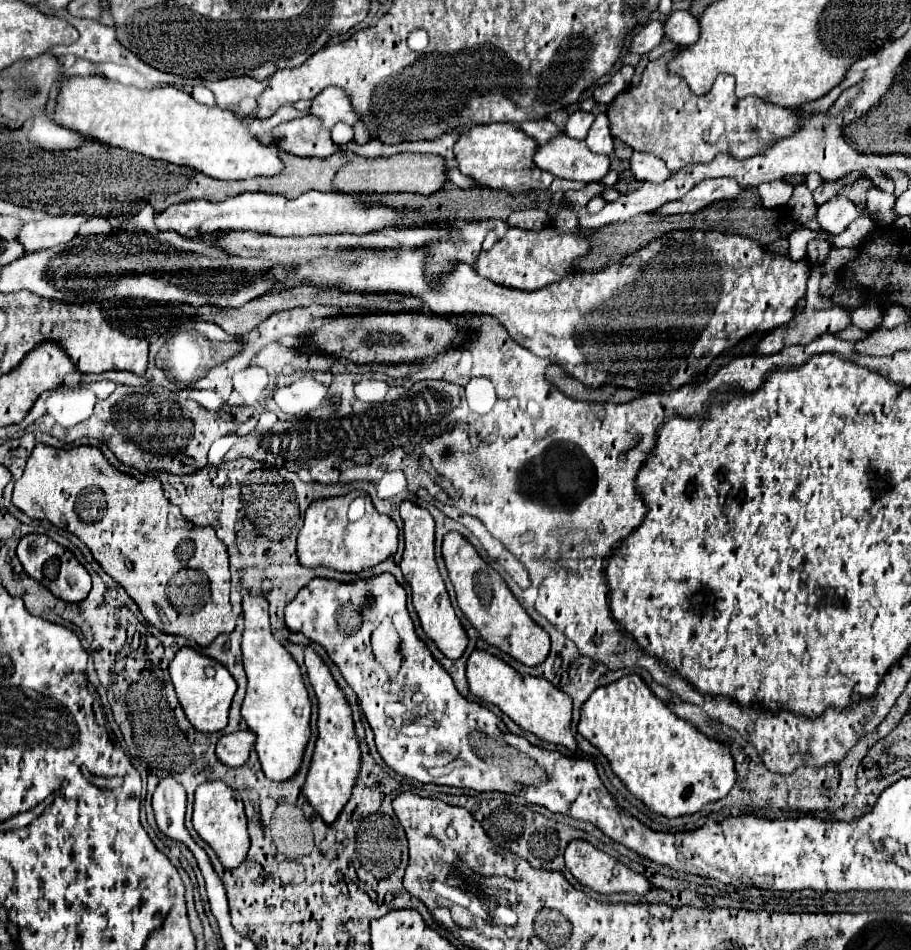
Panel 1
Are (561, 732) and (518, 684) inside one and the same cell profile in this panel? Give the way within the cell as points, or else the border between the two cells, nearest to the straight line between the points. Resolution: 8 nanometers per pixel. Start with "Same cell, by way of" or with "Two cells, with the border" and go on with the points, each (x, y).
Same cell, by way of (526, 691)

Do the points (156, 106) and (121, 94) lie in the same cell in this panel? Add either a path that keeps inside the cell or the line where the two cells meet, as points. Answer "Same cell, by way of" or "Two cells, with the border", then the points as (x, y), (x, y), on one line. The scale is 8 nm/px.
Same cell, by way of (137, 112)

